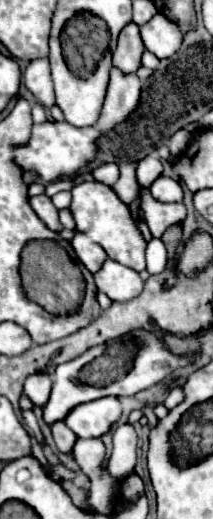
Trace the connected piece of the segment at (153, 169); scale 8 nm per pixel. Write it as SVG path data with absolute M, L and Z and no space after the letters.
M146 156L144 160L138 162L136 166L136 180L138 180L138 186L140 190L144 188L150 188L152 182L162 176L162 162L154 156Z

